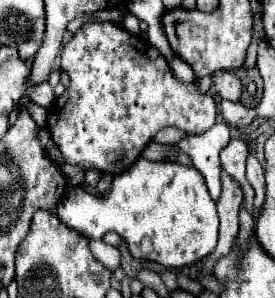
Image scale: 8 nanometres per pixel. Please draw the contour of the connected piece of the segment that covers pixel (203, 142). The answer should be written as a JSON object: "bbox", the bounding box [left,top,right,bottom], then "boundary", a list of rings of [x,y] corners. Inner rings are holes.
{"bbox":[177,123,231,201],"boundary":[[[215,123],[207,133],[203,135],[191,135],[177,143],[177,147],[187,153],[195,165],[197,171],[205,177],[207,189],[211,197],[217,201],[221,195],[221,161],[219,153],[227,147],[231,141],[231,131],[227,123]]]}

